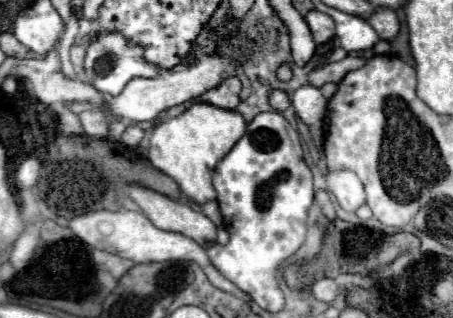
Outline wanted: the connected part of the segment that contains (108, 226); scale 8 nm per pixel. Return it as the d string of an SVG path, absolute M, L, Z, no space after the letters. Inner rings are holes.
M90 211L84 215L78 215L70 219L70 229L74 231L76 237L80 237L84 243L88 243L94 249L104 249L110 253L116 253L120 257L126 257L134 263L152 263L152 261L196 261L204 273L208 275L210 283L222 291L234 293L242 299L248 301L248 295L244 295L234 283L230 283L226 277L222 277L210 263L206 249L200 247L194 241L188 241L180 233L168 233L168 231L158 231L158 227L150 225L148 217L138 217L136 223L136 233L134 233L134 211ZM156 231L156 233L154 233ZM170 237L170 239L168 239Z

